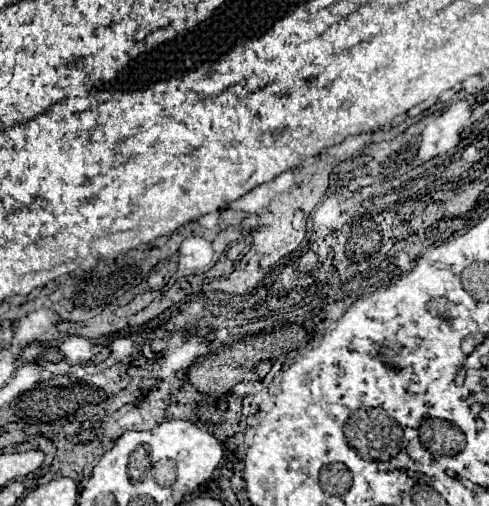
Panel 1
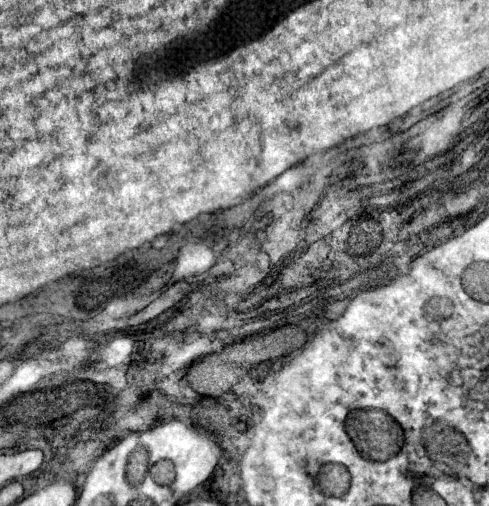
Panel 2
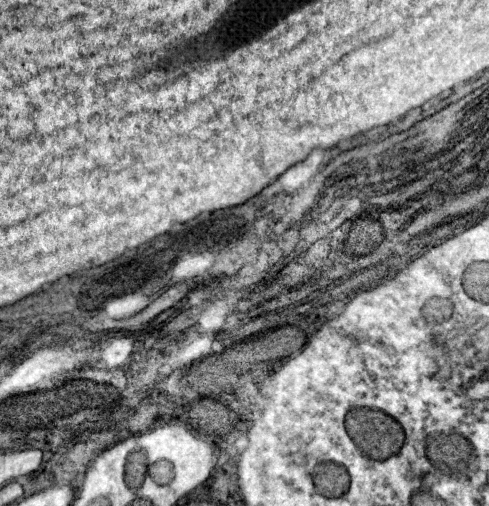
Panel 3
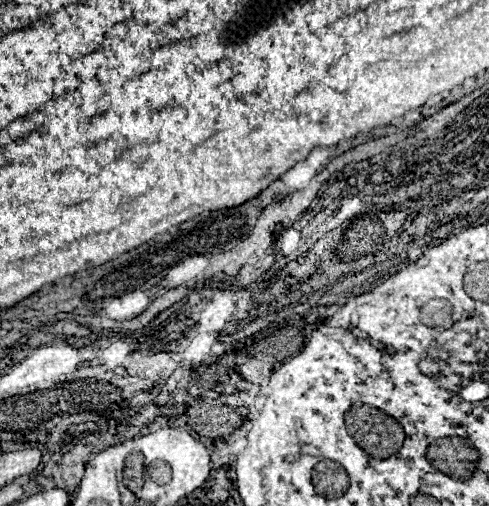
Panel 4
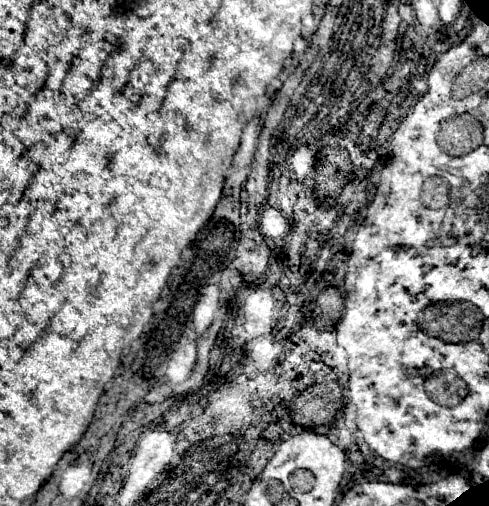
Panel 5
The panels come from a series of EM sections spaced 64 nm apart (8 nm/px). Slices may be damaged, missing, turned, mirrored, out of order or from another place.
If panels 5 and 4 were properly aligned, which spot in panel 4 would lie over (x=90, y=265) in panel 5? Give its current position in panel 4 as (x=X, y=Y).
(x=112, y=173)

